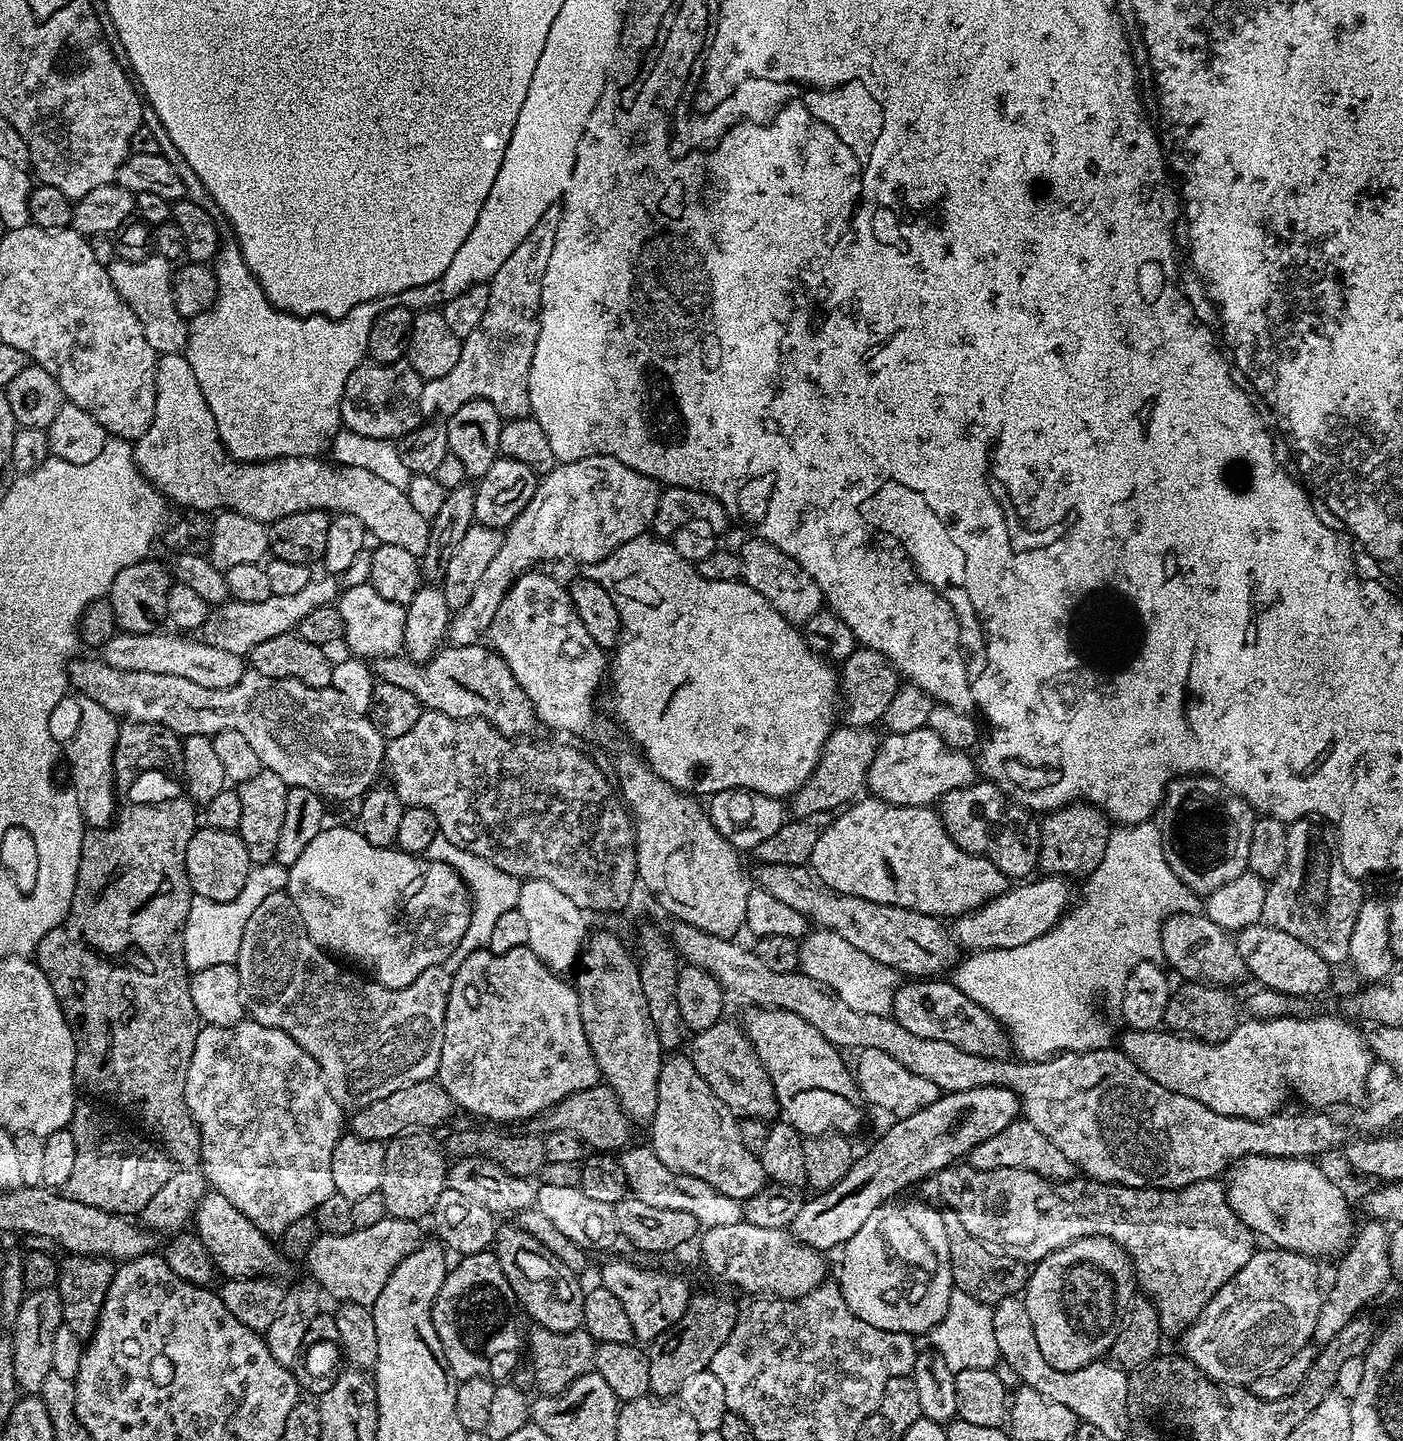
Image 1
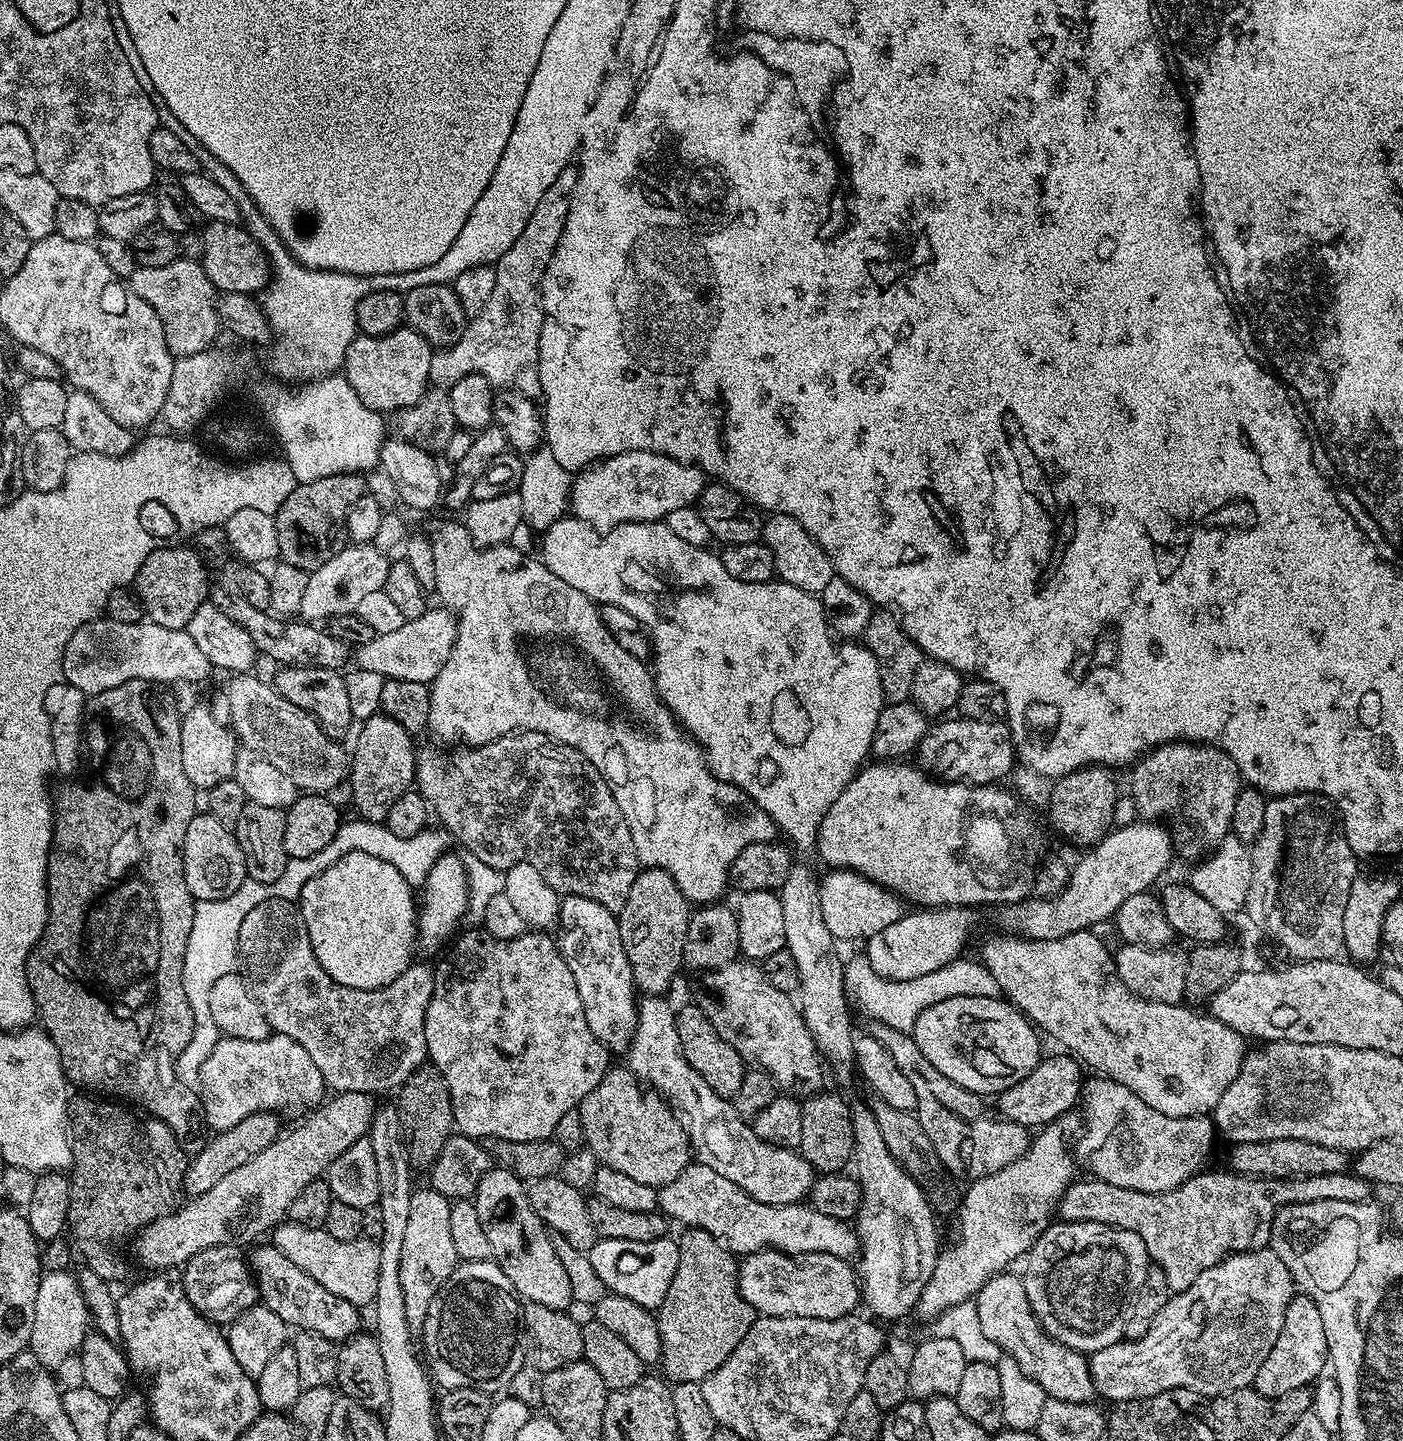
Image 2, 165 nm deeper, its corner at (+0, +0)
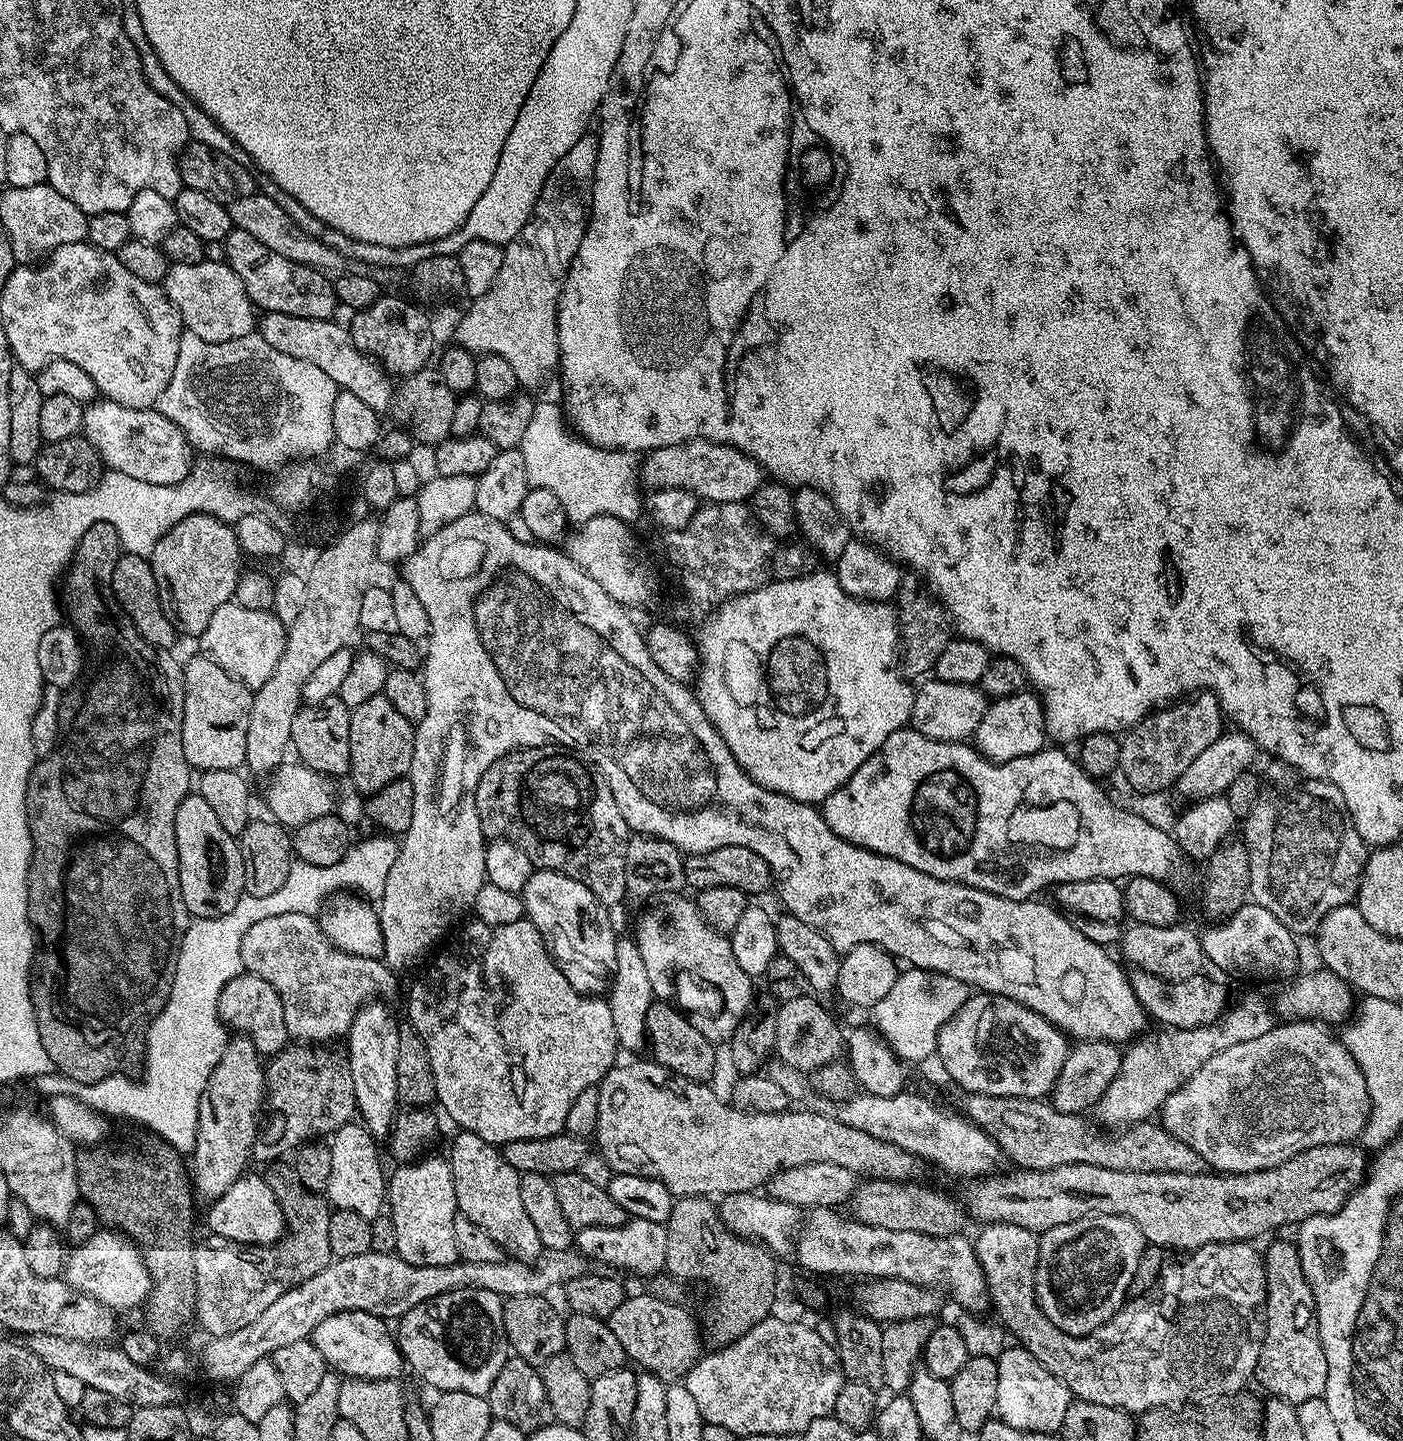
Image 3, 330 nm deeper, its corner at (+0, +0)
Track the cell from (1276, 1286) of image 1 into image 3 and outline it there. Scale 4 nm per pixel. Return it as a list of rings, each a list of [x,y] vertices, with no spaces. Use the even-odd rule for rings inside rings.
[[[986,1224],[979,1230],[981,1231],[980,1237],[975,1237],[974,1240],[976,1257],[988,1283],[988,1295],[991,1307],[994,1309],[994,1312],[996,1308],[997,1314],[1000,1315],[998,1317],[999,1323],[1011,1335],[1013,1332],[1020,1339],[1017,1340],[1019,1347],[1027,1350],[1041,1366],[1046,1370],[1050,1370],[1050,1374],[1054,1374],[1054,1378],[1062,1381],[1075,1399],[1085,1400],[1086,1402],[1098,1402],[1102,1406],[1114,1406],[1133,1414],[1139,1414],[1141,1412],[1148,1412],[1152,1408],[1184,1406],[1189,1402],[1207,1402],[1221,1396],[1231,1396],[1233,1392],[1241,1391],[1247,1385],[1244,1384],[1247,1380],[1251,1381],[1255,1377],[1258,1354],[1262,1350],[1262,1342],[1264,1341],[1264,1304],[1268,1301],[1268,1291],[1266,1290],[1264,1257],[1259,1251],[1255,1252],[1252,1249],[1253,1245],[1251,1243],[1208,1244],[1204,1248],[1195,1249],[1189,1255],[1192,1257],[1181,1266],[1180,1273],[1176,1276],[1176,1281],[1173,1284],[1165,1286],[1164,1293],[1160,1296],[1160,1304],[1155,1304],[1152,1298],[1148,1296],[1138,1296],[1129,1299],[1123,1304],[1119,1312],[1114,1313],[1111,1320],[1107,1320],[1106,1323],[1095,1328],[1090,1334],[1071,1336],[1062,1330],[1058,1330],[1058,1326],[1054,1326],[1054,1322],[1050,1322],[1050,1318],[1046,1318],[1046,1314],[1041,1310],[1040,1305],[1036,1303],[1036,1263],[1038,1262],[1038,1250],[1040,1249],[1037,1233],[1026,1230],[1022,1226],[1014,1226],[1013,1224]]]

